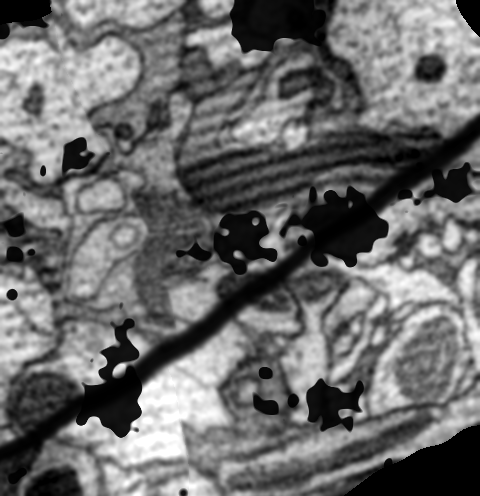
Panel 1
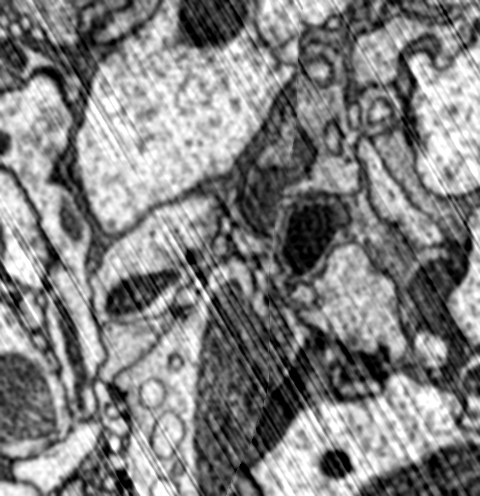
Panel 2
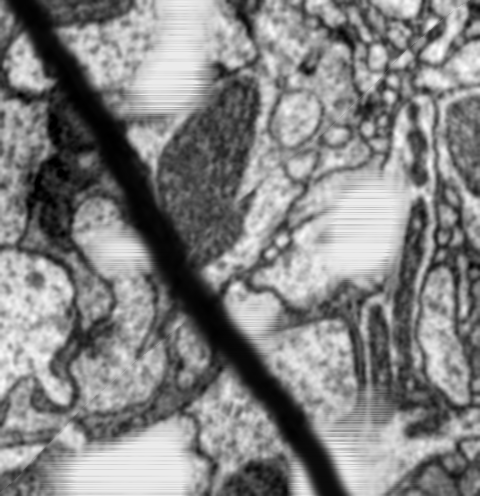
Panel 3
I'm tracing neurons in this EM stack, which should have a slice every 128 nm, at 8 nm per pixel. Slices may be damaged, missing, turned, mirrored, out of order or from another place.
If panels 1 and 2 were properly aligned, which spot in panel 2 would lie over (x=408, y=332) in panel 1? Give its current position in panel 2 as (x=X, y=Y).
(x=57, y=395)

